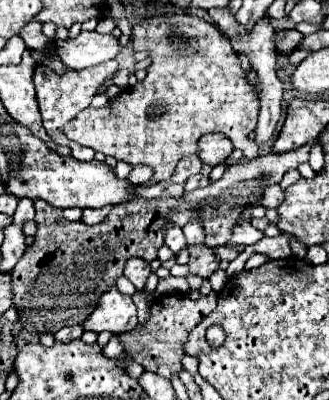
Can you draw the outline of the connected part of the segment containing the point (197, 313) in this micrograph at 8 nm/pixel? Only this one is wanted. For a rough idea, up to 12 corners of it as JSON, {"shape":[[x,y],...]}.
{"shape":[[156,296],[148,322],[122,334],[144,370],[170,378],[182,368],[186,338],[216,308]]}

